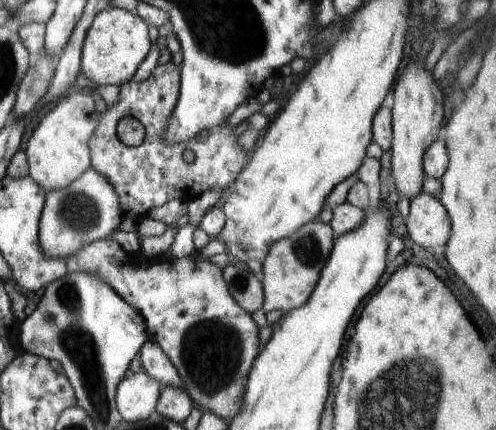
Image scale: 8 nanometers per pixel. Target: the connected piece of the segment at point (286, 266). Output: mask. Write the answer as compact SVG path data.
M317 218L296 230L288 238L270 246L262 268L264 273L264 280L262 280L263 310L265 313L280 310L284 314L301 308L308 302L308 298L312 296L312 292L320 280L320 272L324 270L324 266L329 260L328 256L330 256L335 238L332 227Z

